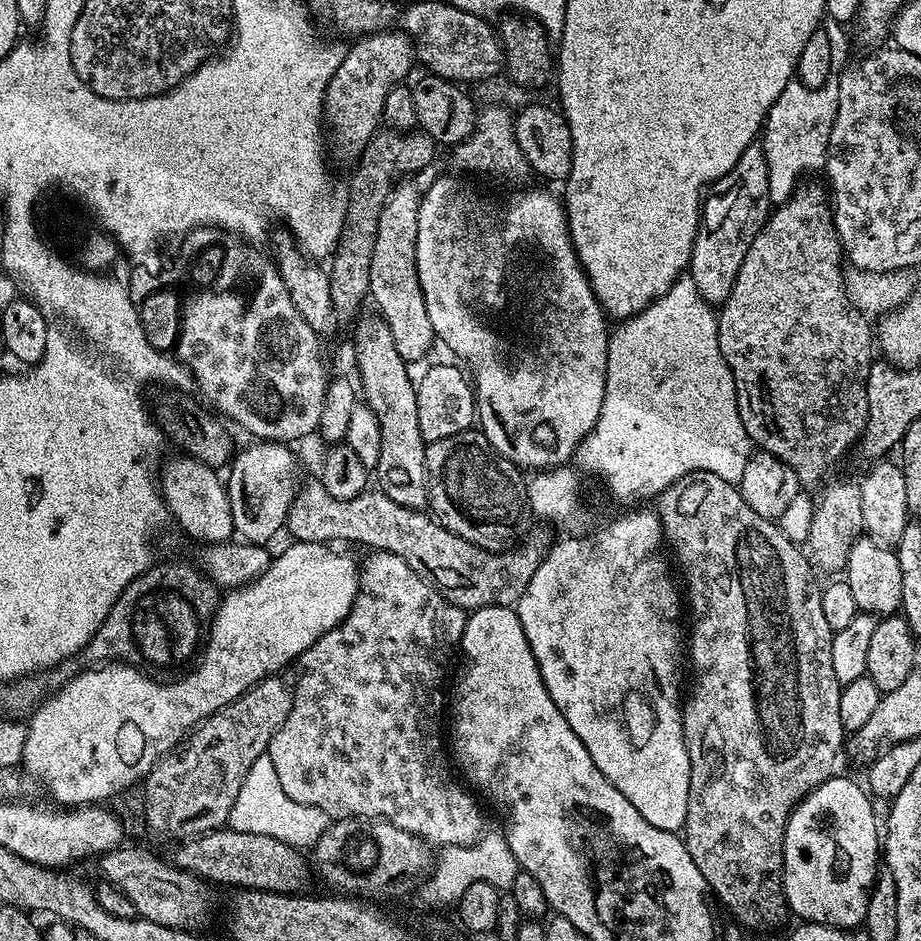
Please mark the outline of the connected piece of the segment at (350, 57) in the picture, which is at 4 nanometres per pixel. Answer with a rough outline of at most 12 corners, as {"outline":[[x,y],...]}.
{"outline":[[403,30],[361,36],[324,95],[332,140],[355,157],[409,78]]}

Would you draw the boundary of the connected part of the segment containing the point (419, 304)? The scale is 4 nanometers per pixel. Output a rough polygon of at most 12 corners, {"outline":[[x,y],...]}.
{"outline":[[422,192],[386,198],[368,296],[405,362],[436,340],[418,282]]}

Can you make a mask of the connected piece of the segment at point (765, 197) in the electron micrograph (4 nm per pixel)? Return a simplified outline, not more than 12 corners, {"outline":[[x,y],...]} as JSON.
{"outline":[[763,143],[742,150],[702,200],[690,275],[730,298],[773,208]]}

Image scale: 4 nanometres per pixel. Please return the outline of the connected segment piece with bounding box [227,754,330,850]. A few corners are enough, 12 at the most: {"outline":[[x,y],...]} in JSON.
{"outline":[[265,754],[250,766],[227,827],[311,850],[322,810],[292,801]]}

